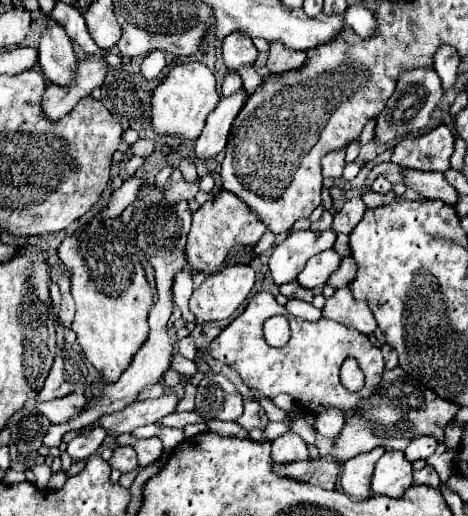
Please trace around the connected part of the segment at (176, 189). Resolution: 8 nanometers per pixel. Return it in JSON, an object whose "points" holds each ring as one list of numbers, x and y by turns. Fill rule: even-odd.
{"points":[[176,169,176,171,172,173,172,177,170,177,170,191,168,191,170,199,168,199,168,201,172,201,172,203,178,203,180,199,192,201,194,195,198,193,198,189,200,189,198,183,188,183,188,181,184,181,182,173]]}

